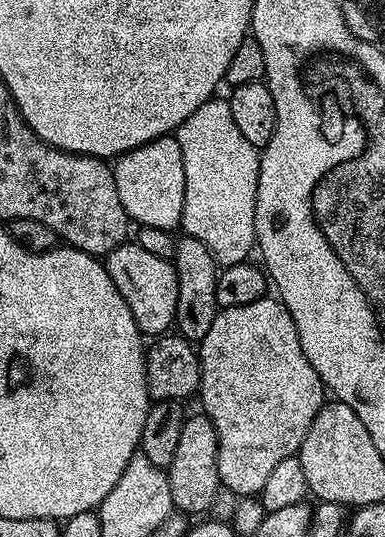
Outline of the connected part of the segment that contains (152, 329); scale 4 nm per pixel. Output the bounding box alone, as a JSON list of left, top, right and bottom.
[106,243,179,339]

